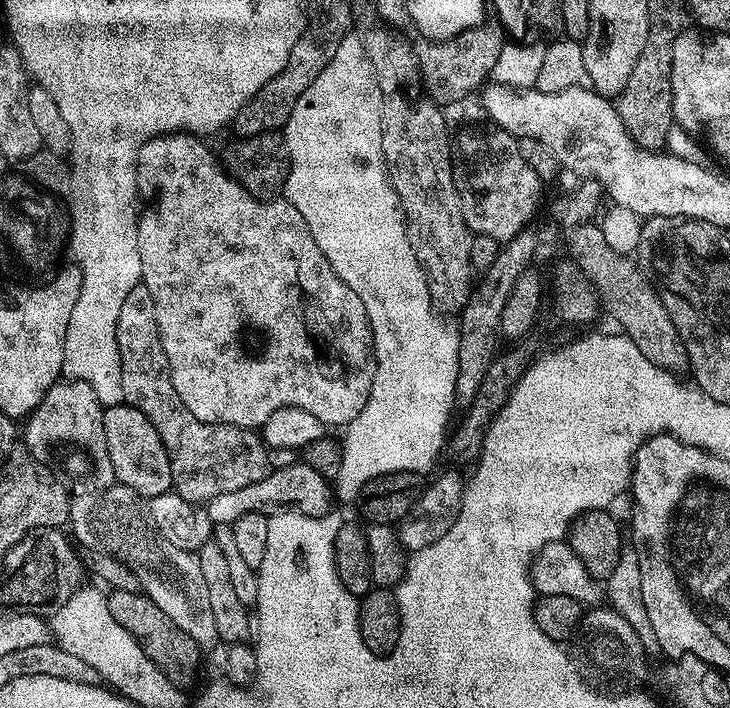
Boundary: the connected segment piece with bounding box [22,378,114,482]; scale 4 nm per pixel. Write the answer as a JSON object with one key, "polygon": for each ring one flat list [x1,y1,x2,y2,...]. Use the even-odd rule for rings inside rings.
{"polygon":[[61,379,42,398,42,402,27,417,28,429,23,429,22,440,25,440,27,451,36,452,44,444,73,442,87,448,98,465,98,478,102,482,111,480,114,462,110,462,110,450,106,446,104,429,104,408,98,402,94,390,80,380]]}

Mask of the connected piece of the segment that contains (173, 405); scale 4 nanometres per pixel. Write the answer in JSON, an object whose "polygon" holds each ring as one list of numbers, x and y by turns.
{"polygon":[[143,283,126,294,122,310,118,310,116,341,122,366,124,403,142,410,142,414,154,422,154,430,158,430,166,463,170,466,171,487,179,496,186,498,186,502,204,506,226,490,242,490,242,486,262,482,262,478,268,476,270,449,259,431,202,422,194,418,194,414,186,410,182,398,178,398,178,390,174,390,174,382,168,377,166,350,162,350,154,318,154,298,150,298,150,290,146,290]]}

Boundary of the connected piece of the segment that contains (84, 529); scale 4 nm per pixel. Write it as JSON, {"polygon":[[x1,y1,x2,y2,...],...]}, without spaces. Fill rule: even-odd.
{"polygon":[[126,485,104,496,80,500,74,509,68,510,71,535,84,548,97,548,106,554,116,556,138,578,145,596,155,602,174,623,186,630,190,638,201,649,208,650,218,644,220,635,214,622,214,609,210,607,210,594,206,591,206,578,202,566,198,566,198,555,186,550,178,550,154,526,148,513,145,497,127,488]]}

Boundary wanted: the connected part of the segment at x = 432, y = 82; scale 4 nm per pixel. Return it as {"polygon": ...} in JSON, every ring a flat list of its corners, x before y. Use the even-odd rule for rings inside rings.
{"polygon":[[483,22,476,28,458,33,451,40,420,42,420,45,417,43,414,51,420,61,422,88,428,99,435,100,441,106,447,106,466,99,475,88,483,89,505,43,506,31,504,25,499,22]]}

